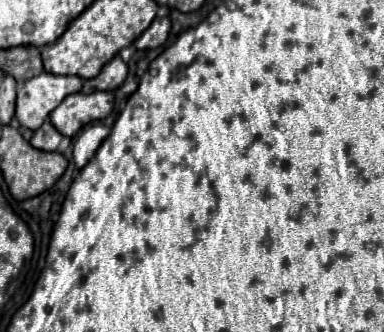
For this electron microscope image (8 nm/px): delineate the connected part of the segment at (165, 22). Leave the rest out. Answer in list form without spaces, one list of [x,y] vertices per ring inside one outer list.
[[[157,16],[157,18],[151,22],[149,30],[145,30],[145,34],[141,34],[141,36],[135,40],[137,50],[159,48],[159,46],[167,40],[169,28],[171,28],[171,20],[169,20],[169,16]]]

